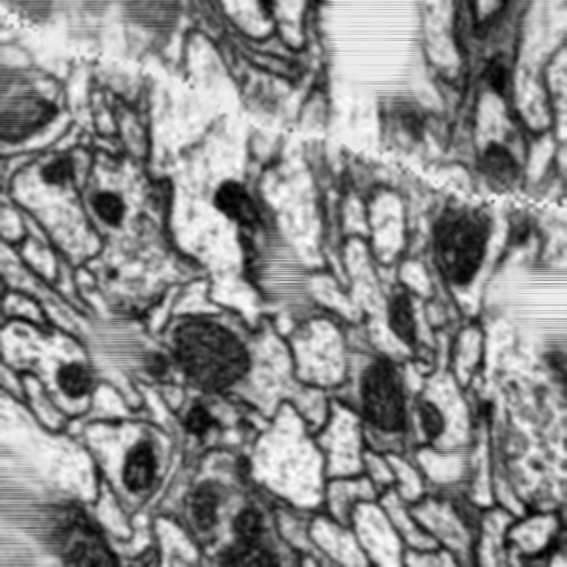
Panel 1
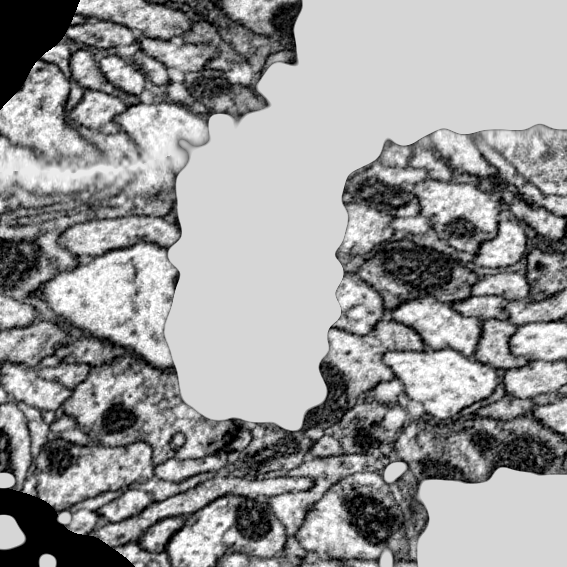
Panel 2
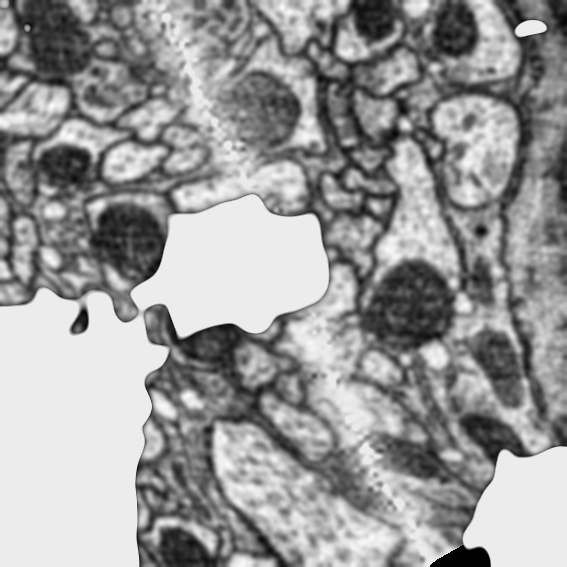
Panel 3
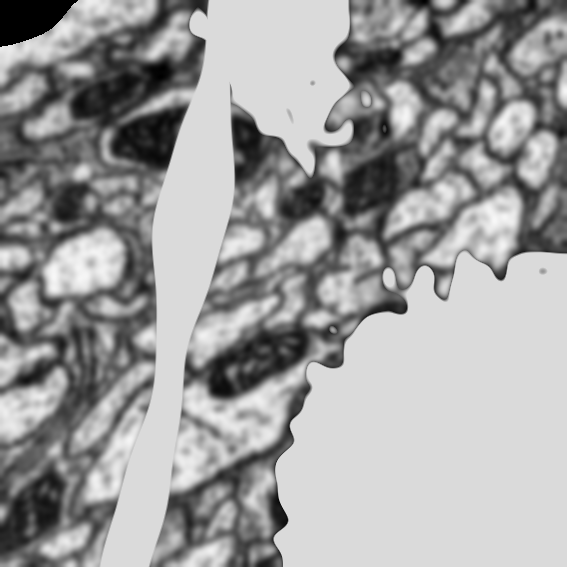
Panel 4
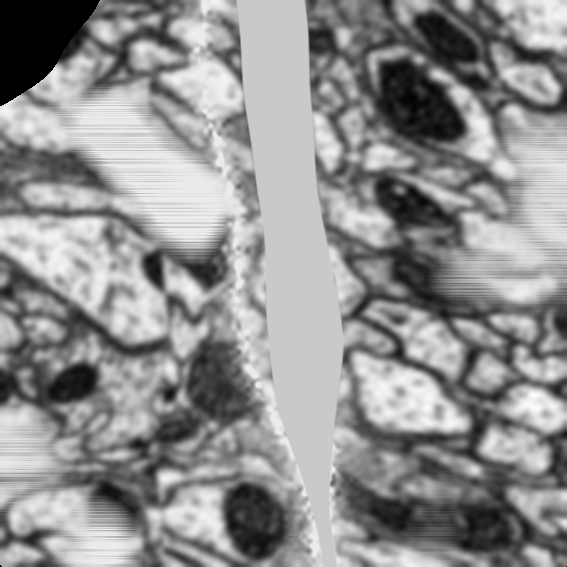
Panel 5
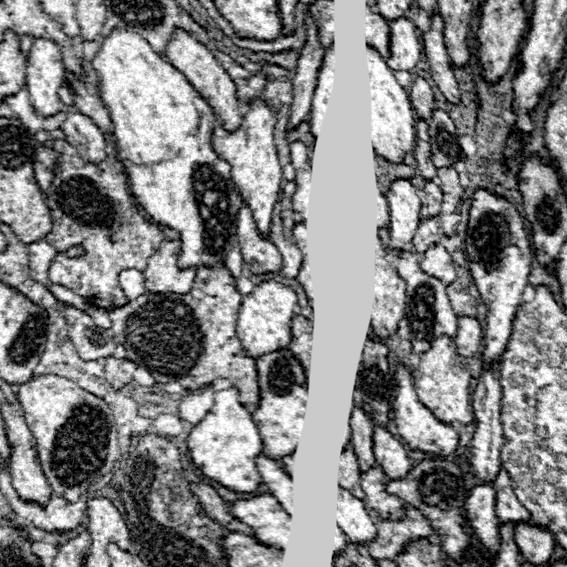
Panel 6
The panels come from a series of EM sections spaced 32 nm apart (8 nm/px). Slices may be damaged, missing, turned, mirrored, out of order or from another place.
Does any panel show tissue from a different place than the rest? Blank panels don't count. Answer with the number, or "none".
3

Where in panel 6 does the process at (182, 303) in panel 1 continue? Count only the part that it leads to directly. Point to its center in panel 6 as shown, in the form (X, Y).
(162, 275)

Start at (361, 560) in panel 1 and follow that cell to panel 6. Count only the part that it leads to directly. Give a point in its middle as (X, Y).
(261, 512)

